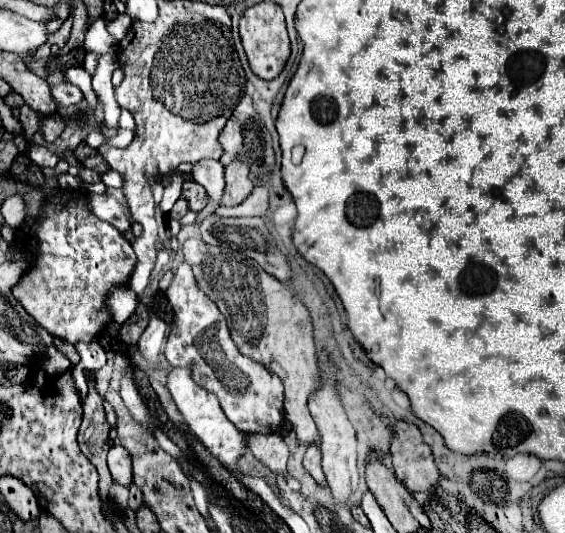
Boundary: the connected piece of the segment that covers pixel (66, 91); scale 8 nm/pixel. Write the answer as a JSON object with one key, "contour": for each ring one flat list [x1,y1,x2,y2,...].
{"contour":[[63,83,51,89,51,97,53,101,57,101,59,107,69,107,69,105,77,105,83,99,83,93,75,85]]}

